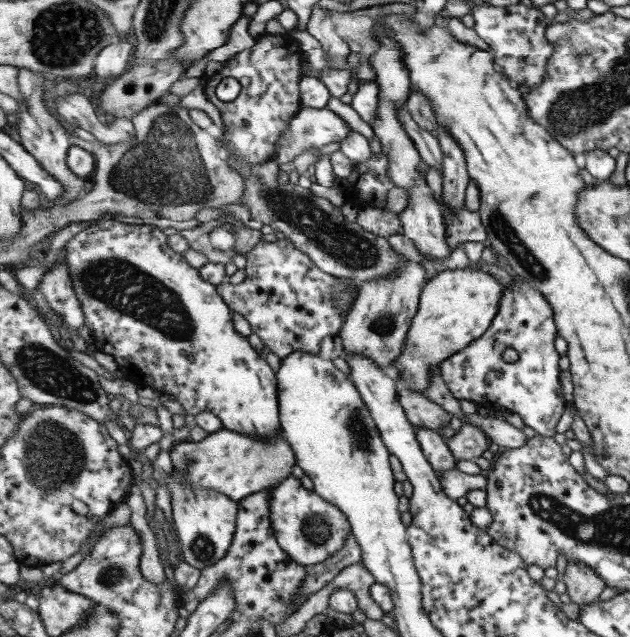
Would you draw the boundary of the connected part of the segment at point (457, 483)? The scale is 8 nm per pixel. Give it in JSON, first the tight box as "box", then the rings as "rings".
{"box":[438,469,487,502],"rings":[[[445,469],[438,474],[441,480],[443,492],[453,501],[463,502],[466,494],[473,490],[486,490],[487,477],[481,475],[466,474],[459,469]]]}

